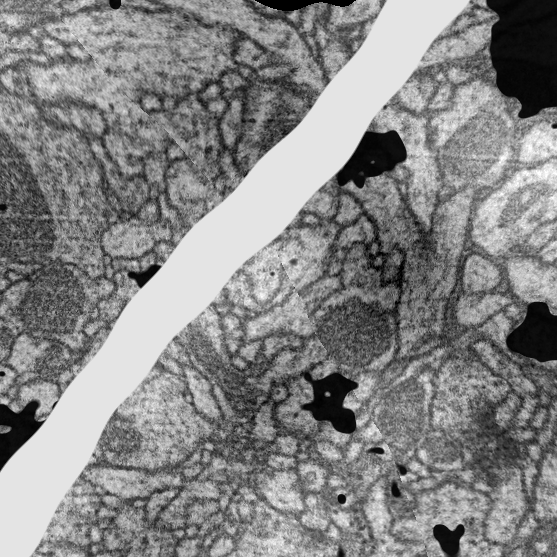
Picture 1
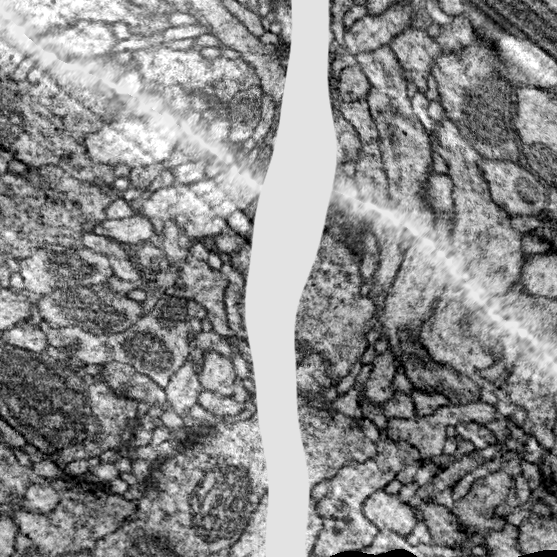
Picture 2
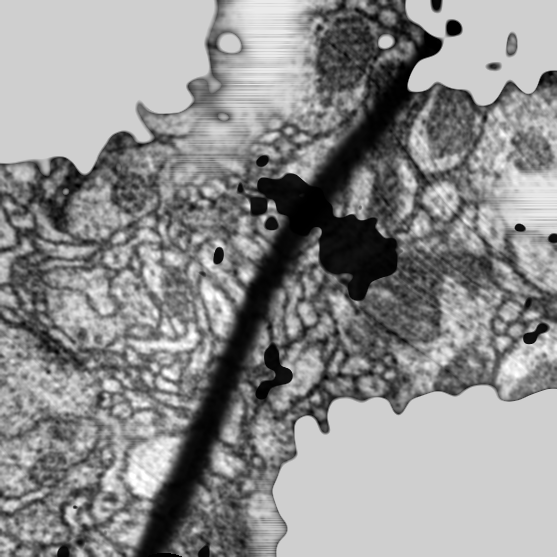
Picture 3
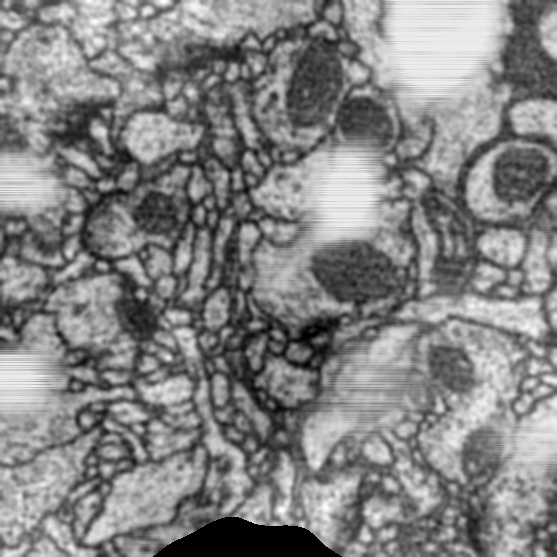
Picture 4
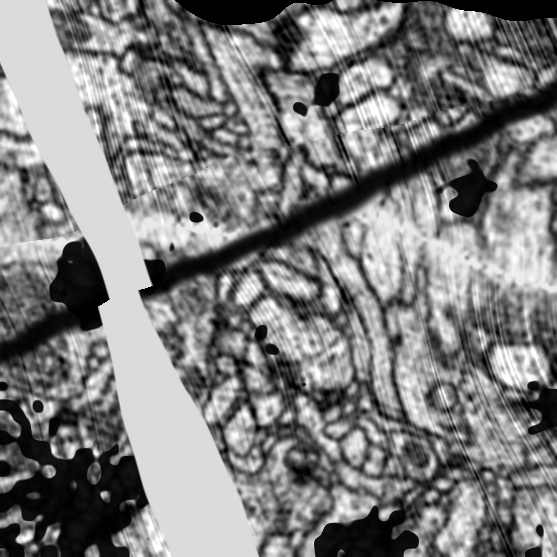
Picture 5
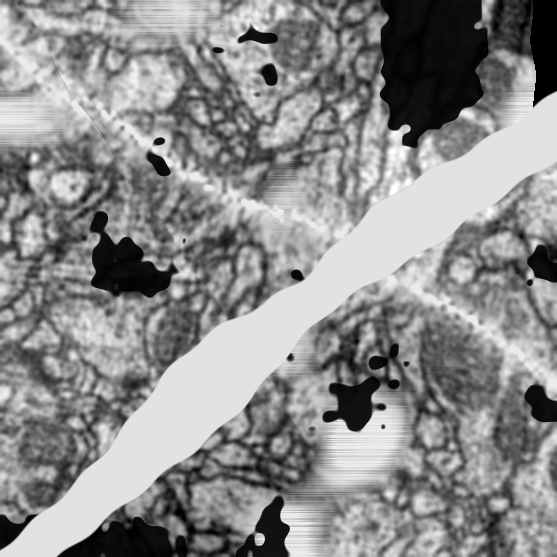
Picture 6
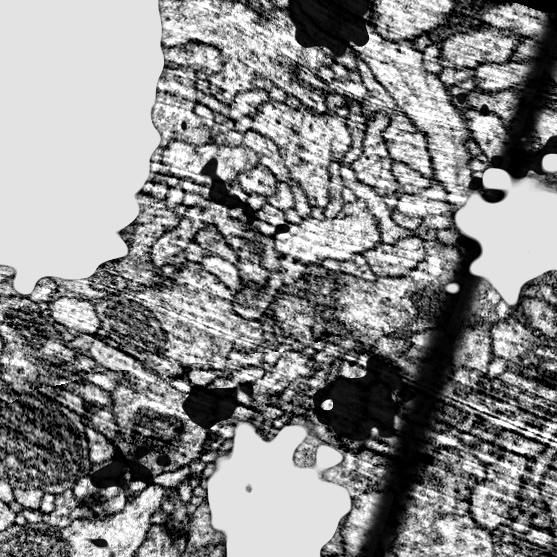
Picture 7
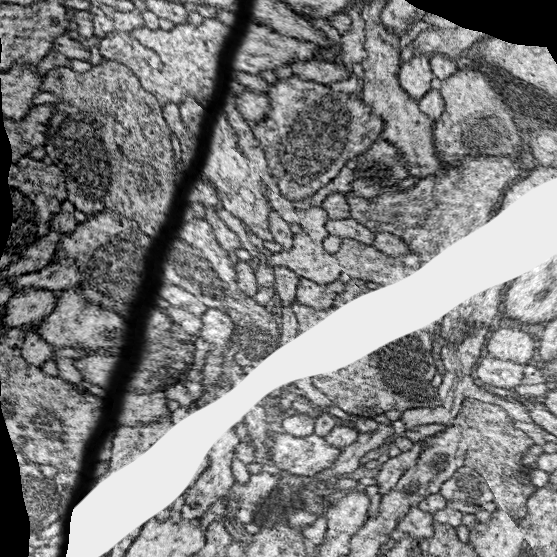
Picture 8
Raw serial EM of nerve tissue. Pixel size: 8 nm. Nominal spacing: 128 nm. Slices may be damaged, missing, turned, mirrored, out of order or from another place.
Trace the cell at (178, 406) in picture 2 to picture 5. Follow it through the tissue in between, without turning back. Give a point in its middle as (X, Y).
(222, 400)

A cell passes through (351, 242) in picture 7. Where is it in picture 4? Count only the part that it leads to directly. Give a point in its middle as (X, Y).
(288, 190)

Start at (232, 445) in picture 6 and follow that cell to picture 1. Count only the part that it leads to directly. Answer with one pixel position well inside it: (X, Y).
(131, 485)

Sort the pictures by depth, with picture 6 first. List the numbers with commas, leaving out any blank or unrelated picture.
6, 3, 4, 8, 1, 7, 5, 2

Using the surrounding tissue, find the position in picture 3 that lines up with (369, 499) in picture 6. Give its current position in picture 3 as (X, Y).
(300, 404)

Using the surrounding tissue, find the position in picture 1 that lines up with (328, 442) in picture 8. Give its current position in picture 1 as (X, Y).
(308, 475)

